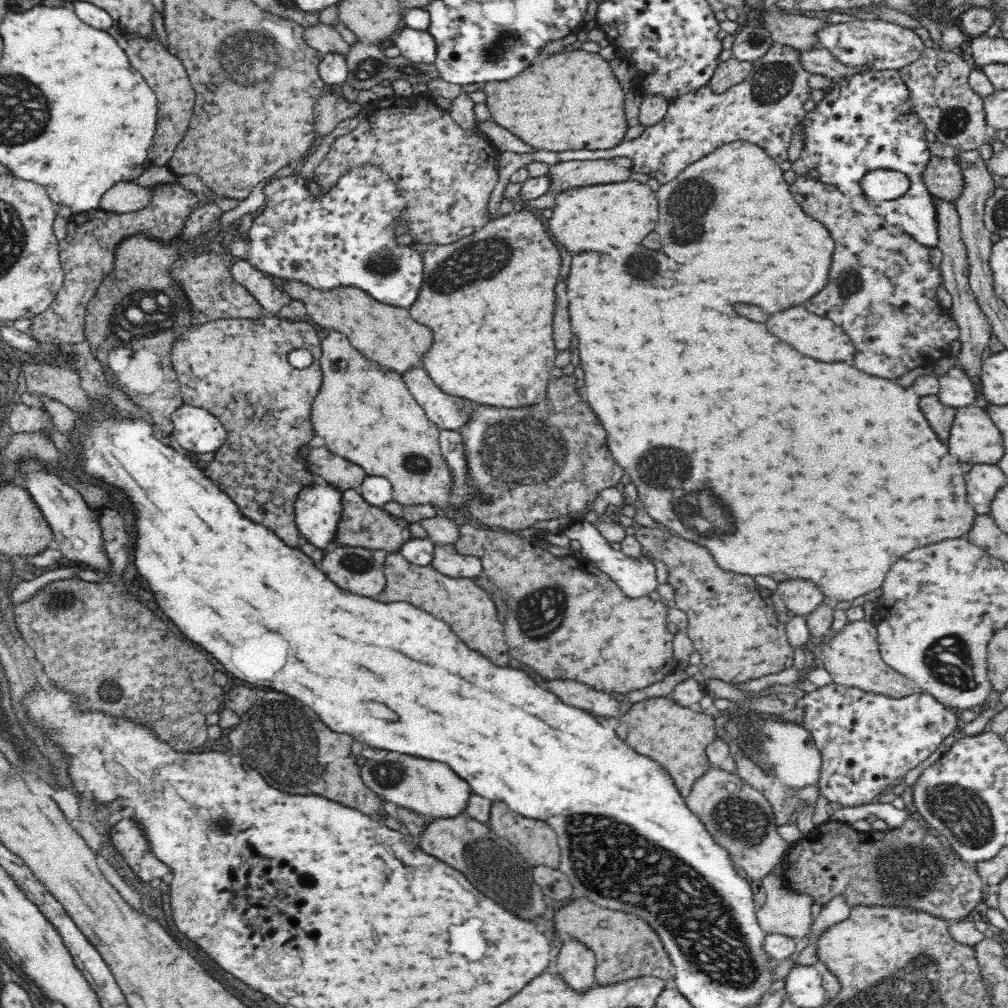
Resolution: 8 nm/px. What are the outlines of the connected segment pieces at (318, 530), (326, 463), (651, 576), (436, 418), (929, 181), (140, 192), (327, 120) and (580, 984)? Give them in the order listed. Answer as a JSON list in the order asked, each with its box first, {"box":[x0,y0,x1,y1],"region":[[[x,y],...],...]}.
[{"box":[294,482,342,549],"region":[[[314,482],[311,486],[300,491],[296,499],[294,515],[297,529],[310,544],[316,548],[324,549],[334,541],[342,512],[341,492]]]},{"box":[305,446,367,490],"region":[[[324,446],[310,448],[305,462],[309,464],[310,472],[344,490],[358,490],[360,484],[363,484],[367,478],[366,472],[362,468],[345,460],[342,456],[333,454]]]},{"box":[564,519,659,599],"region":[[[583,519],[576,520],[574,525],[565,529],[564,532],[570,539],[581,543],[579,552],[581,558],[588,560],[590,564],[594,564],[596,568],[606,573],[627,597],[639,599],[657,590],[659,583],[656,577],[656,566],[647,553],[632,559],[622,551],[615,550],[594,525]]]},{"box":[402,367,477,431],"region":[[[423,367],[411,368],[402,375],[410,394],[440,429],[458,431],[477,407],[470,400],[442,392]]]},{"box":[923,155,964,201],"region":[[[932,155],[923,170],[923,181],[932,196],[952,201],[960,196],[964,186],[962,171],[956,159]]]},{"box":[99,181,152,214],"region":[[[135,181],[119,182],[103,194],[99,208],[118,214],[134,213],[146,208],[151,198],[152,188],[144,188]]]},{"box":[314,85,363,138],"region":[[[324,85],[314,107],[314,131],[319,138],[324,138],[346,118],[358,115],[363,108],[359,103],[349,102],[344,96],[335,94],[336,85]]]},{"box":[558,938,597,990],"region":[[[566,938],[558,954],[558,972],[574,990],[588,990],[596,982],[594,978],[597,961],[595,953],[574,938]]]}]

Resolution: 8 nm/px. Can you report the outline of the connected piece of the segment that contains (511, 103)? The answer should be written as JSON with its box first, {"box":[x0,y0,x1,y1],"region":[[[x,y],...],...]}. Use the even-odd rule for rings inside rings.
{"box":[484,46,628,152],"region":[[[576,46],[572,52],[562,52],[562,54],[556,54],[556,56],[550,56],[546,58],[544,62],[540,62],[540,66],[530,66],[526,68],[524,72],[520,72],[520,76],[512,78],[512,80],[487,82],[484,84],[484,91],[487,95],[486,105],[490,111],[491,120],[498,123],[504,128],[508,128],[512,134],[518,136],[518,138],[524,140],[526,144],[538,148],[538,150],[554,150],[554,152],[562,152],[562,150],[578,150],[582,146],[586,146],[588,150],[608,150],[608,148],[614,148],[622,142],[626,130],[628,130],[628,124],[626,124],[626,116],[624,116],[624,100],[626,100],[626,93],[620,86],[620,82],[616,80],[614,72],[612,72],[612,66],[606,62],[599,53],[590,53],[587,51],[576,50],[579,48]]]}

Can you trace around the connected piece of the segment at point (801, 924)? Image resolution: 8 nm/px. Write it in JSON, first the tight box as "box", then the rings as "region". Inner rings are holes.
{"box":[756,874,813,937],"region":[[[767,874],[761,878],[767,898],[757,911],[756,921],[766,934],[788,937],[808,937],[813,925],[810,899],[800,899],[784,887],[783,879]]]}

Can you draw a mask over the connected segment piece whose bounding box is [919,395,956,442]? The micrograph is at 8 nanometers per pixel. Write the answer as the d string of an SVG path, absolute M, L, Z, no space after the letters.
M938 395L921 396L919 403L920 410L928 418L932 430L938 434L938 438L942 442L946 442L949 438L948 434L952 428L956 409L942 404Z

